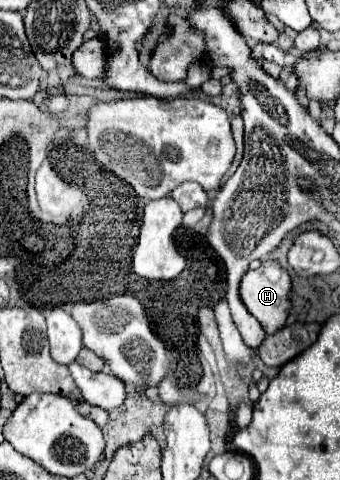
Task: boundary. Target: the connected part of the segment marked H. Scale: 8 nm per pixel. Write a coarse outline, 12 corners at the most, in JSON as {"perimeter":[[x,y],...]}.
{"perimeter":[[264,261],[240,281],[242,303],[268,335],[284,327],[290,277]]}

